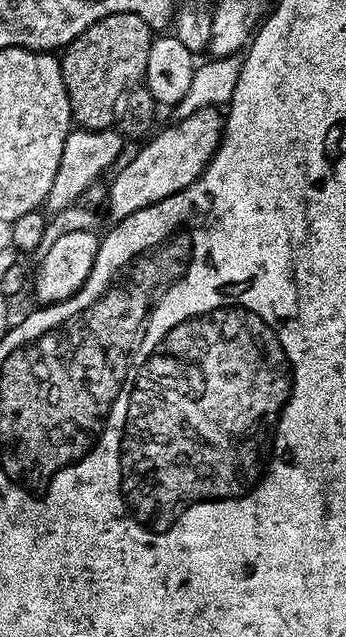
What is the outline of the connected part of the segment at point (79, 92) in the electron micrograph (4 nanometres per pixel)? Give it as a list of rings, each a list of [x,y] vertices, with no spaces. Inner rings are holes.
[[[108,16],[88,28],[61,51],[64,88],[68,92],[71,119],[84,130],[108,130],[115,125],[116,111],[131,87],[141,83],[148,68],[152,31],[140,16]]]

